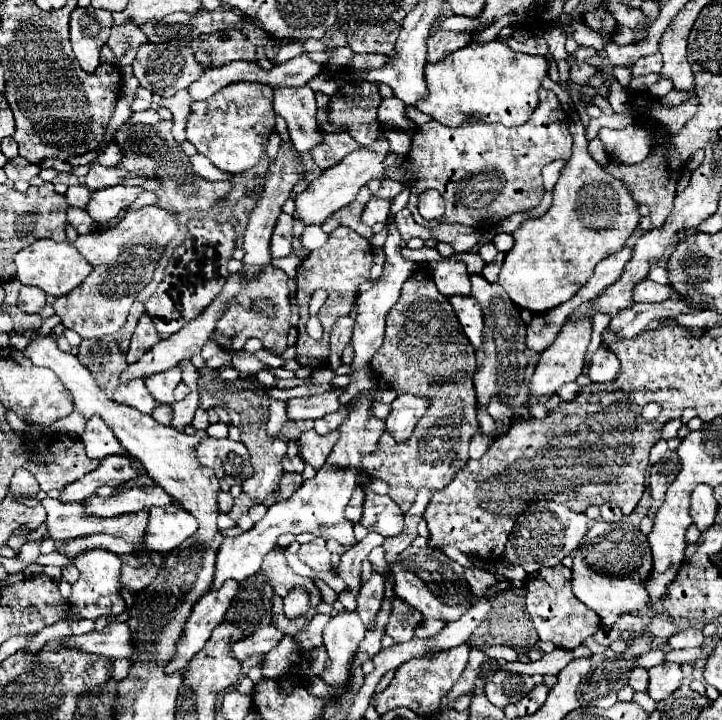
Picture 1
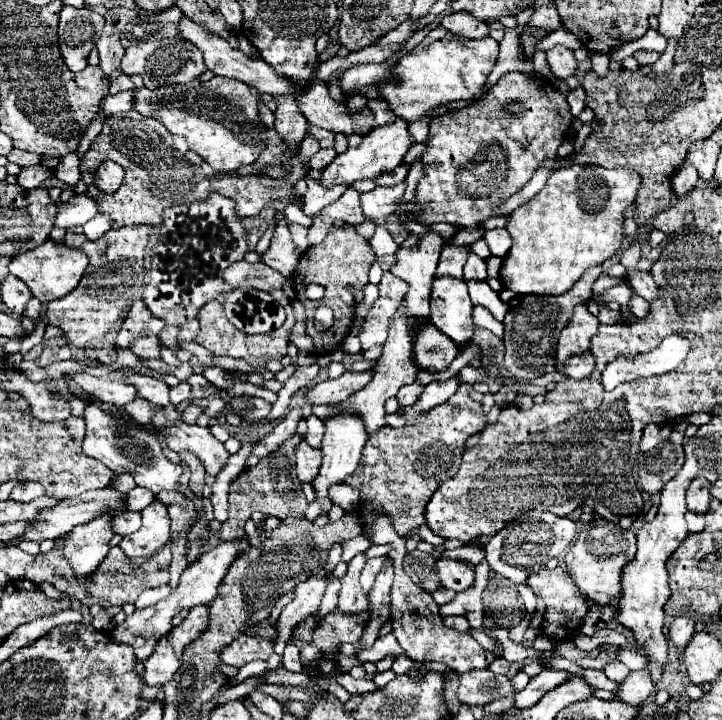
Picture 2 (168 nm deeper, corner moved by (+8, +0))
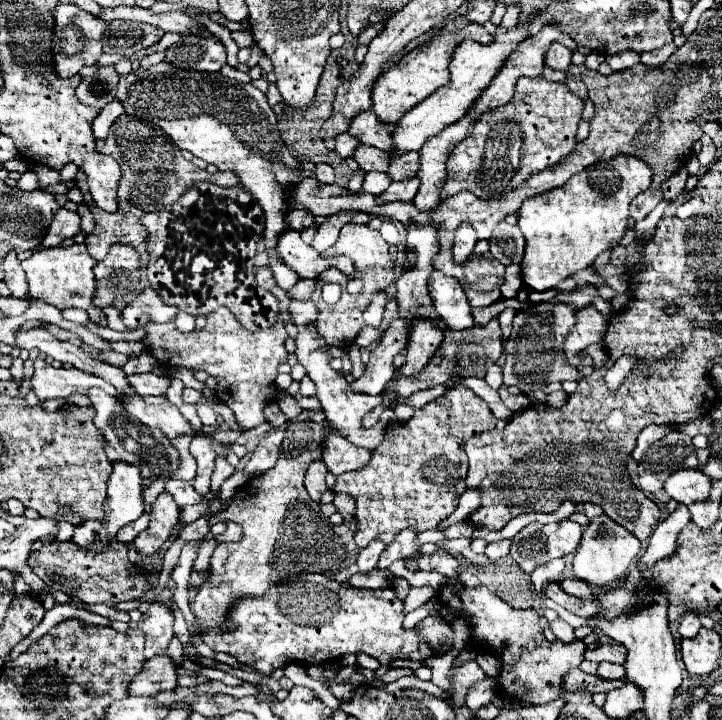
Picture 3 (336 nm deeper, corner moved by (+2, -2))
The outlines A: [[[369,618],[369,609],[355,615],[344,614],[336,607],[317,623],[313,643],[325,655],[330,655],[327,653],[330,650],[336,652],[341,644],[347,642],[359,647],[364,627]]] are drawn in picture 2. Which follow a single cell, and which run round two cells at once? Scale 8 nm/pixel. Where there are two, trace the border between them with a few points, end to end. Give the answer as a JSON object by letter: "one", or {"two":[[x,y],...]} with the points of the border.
{"A":"one"}

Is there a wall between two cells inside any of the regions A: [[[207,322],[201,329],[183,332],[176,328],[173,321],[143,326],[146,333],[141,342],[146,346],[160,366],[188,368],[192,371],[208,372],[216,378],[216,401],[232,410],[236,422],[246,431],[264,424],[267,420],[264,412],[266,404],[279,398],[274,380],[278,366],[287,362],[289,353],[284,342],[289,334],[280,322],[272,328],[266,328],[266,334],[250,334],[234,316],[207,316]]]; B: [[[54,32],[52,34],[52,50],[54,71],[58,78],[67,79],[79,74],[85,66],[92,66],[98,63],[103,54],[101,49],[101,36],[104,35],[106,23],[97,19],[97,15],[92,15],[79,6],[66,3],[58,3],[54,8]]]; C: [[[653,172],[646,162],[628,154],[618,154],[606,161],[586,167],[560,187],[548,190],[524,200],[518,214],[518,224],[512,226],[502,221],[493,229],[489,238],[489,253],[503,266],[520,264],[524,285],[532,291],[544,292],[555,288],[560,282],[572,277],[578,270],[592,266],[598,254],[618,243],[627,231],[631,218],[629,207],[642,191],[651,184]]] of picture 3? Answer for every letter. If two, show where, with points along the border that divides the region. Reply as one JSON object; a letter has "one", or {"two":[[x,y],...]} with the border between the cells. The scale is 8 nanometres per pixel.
{"A":"one","B":"one","C":{"two":[[517,225],[524,239],[524,252],[520,263]]}}

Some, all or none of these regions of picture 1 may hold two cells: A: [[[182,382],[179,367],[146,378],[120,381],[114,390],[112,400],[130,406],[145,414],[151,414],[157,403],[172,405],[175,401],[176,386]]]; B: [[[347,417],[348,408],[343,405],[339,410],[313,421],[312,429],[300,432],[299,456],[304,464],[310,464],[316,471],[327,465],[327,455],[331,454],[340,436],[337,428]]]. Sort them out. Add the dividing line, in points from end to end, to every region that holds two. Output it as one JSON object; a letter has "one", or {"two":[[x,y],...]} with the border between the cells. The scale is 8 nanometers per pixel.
{"A":{"two":[[143,378],[146,389],[157,402]]},"B":{"two":[[312,427],[320,434],[337,429]]}}

